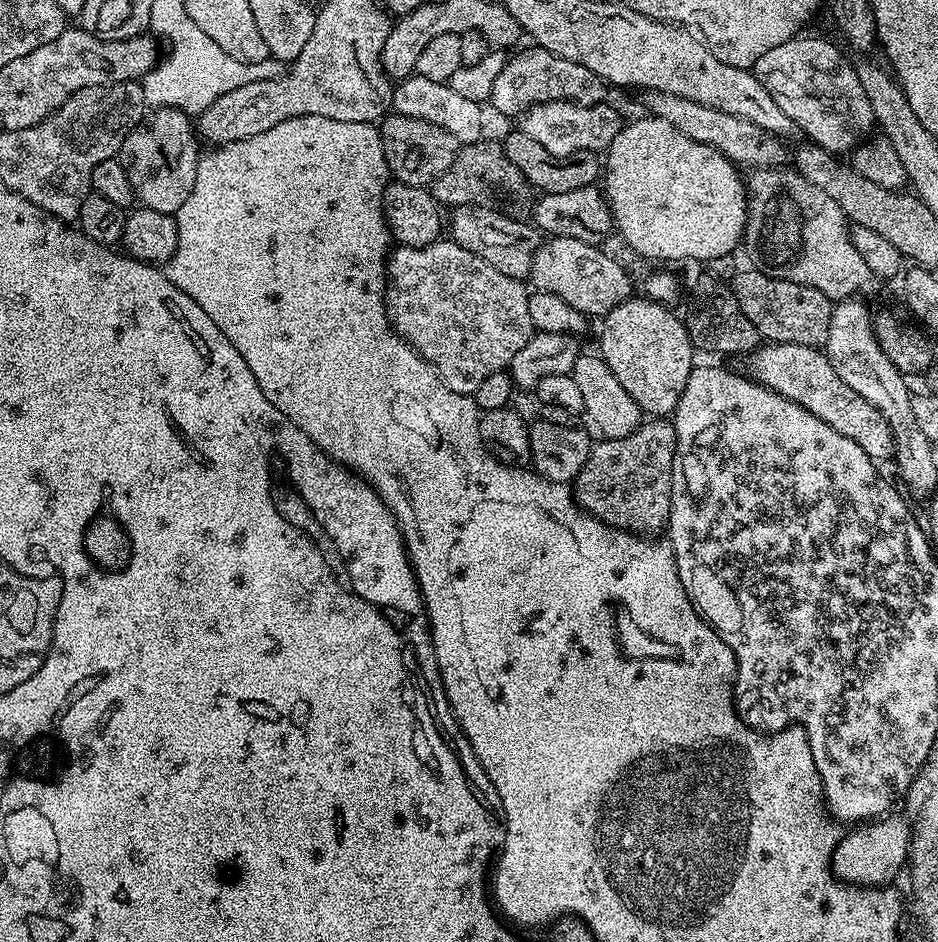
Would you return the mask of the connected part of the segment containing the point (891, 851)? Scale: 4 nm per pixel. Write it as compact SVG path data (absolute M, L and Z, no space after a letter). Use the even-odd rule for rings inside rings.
M888 814L875 822L865 823L863 826L856 826L852 833L843 835L836 847L832 850L832 875L837 880L853 886L884 886L887 880L896 876L900 867L905 867L910 856L910 824L907 819L899 820L896 814Z

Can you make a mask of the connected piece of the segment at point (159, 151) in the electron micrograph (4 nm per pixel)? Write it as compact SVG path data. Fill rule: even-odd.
M157 107L147 119L137 124L126 142L122 142L118 153L137 201L150 210L169 214L179 212L186 198L190 198L190 190L194 190L194 178L202 155L199 146L193 117L182 109Z

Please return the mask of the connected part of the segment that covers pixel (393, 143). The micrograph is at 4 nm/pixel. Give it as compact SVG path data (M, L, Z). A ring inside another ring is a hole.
M389 114L379 121L382 150L386 154L388 171L401 184L423 188L439 180L446 170L456 161L462 145L456 141L454 134L442 130L425 120L410 118L403 114Z

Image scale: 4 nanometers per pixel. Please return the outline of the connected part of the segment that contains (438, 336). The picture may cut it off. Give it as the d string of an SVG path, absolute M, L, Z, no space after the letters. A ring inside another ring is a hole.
M441 238L426 245L425 248L393 247L386 261L386 303L388 305L388 319L392 327L423 360L432 364L433 368L448 381L450 390L455 392L475 394L478 386L482 386L482 382L486 382L486 378L490 378L492 372L503 372L511 365L514 354L518 354L518 350L522 350L522 346L526 346L526 342L534 334L527 306L530 292L527 287L525 287L526 289L524 287L525 285L521 281L502 274L502 270L494 270L494 266L490 266L490 262L470 254L470 250L458 246L451 238Z

